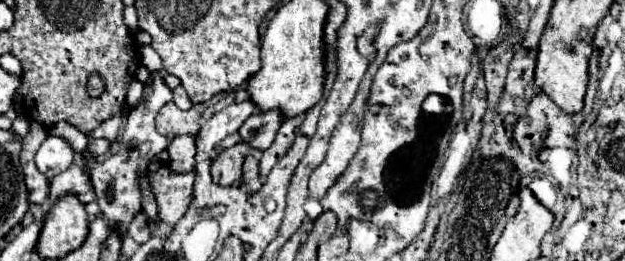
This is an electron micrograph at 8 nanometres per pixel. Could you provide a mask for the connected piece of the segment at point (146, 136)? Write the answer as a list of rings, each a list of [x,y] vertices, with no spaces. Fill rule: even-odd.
[[[151,74],[145,84],[145,92],[143,92],[139,106],[129,112],[129,120],[127,120],[127,126],[125,126],[125,132],[121,138],[119,152],[115,156],[109,156],[101,164],[95,162],[95,156],[85,154],[89,172],[91,172],[91,182],[93,182],[93,188],[97,194],[97,204],[99,204],[101,212],[107,216],[109,226],[115,228],[115,234],[121,240],[125,240],[127,226],[131,224],[131,220],[141,212],[141,186],[139,186],[141,176],[147,172],[149,162],[169,146],[169,138],[155,130],[155,114],[171,98],[173,98],[173,94],[165,86],[161,74]]]

